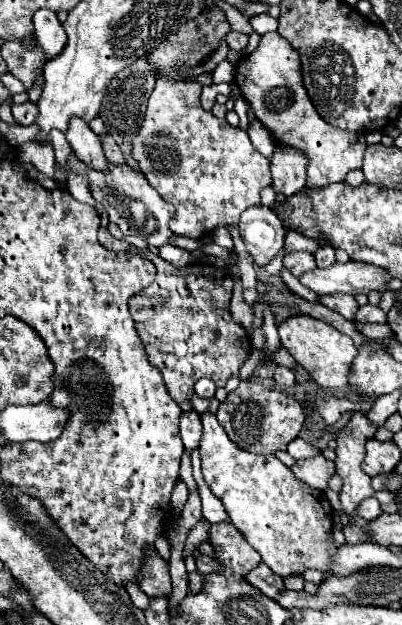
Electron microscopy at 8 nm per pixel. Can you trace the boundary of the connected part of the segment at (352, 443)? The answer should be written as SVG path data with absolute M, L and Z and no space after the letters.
M353 413L351 421L343 427L339 439L337 439L337 459L335 459L335 467L337 467L337 473L343 477L343 489L341 489L341 505L343 505L343 511L349 515L349 517L357 517L357 509L359 509L359 503L363 499L369 499L375 495L375 489L371 487L371 477L361 469L361 461L365 457L365 441L371 439L375 435L375 427L367 421L367 417L363 413Z

